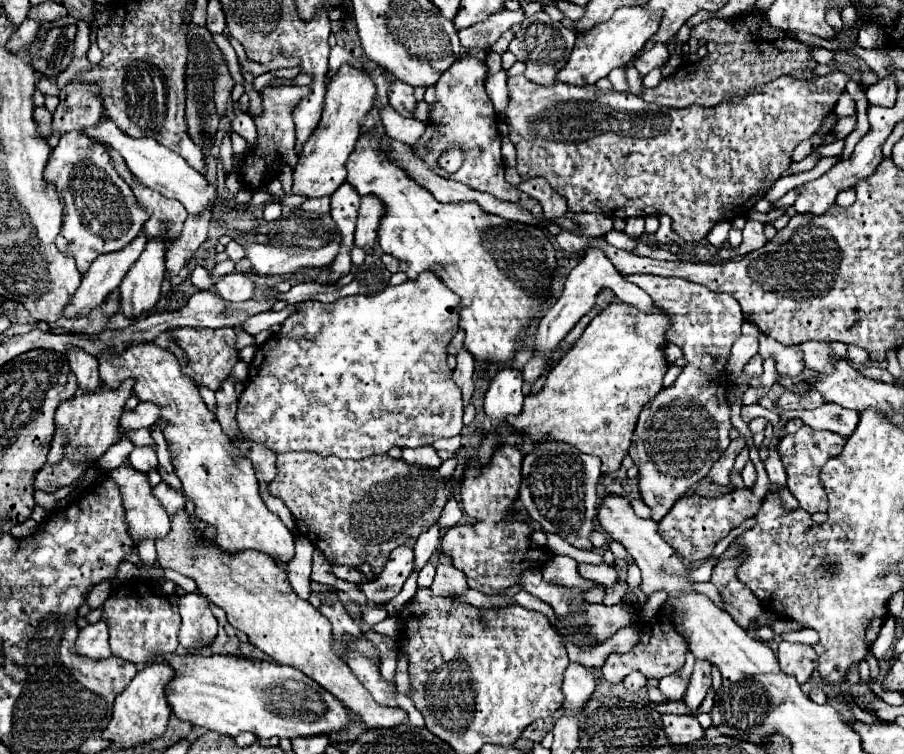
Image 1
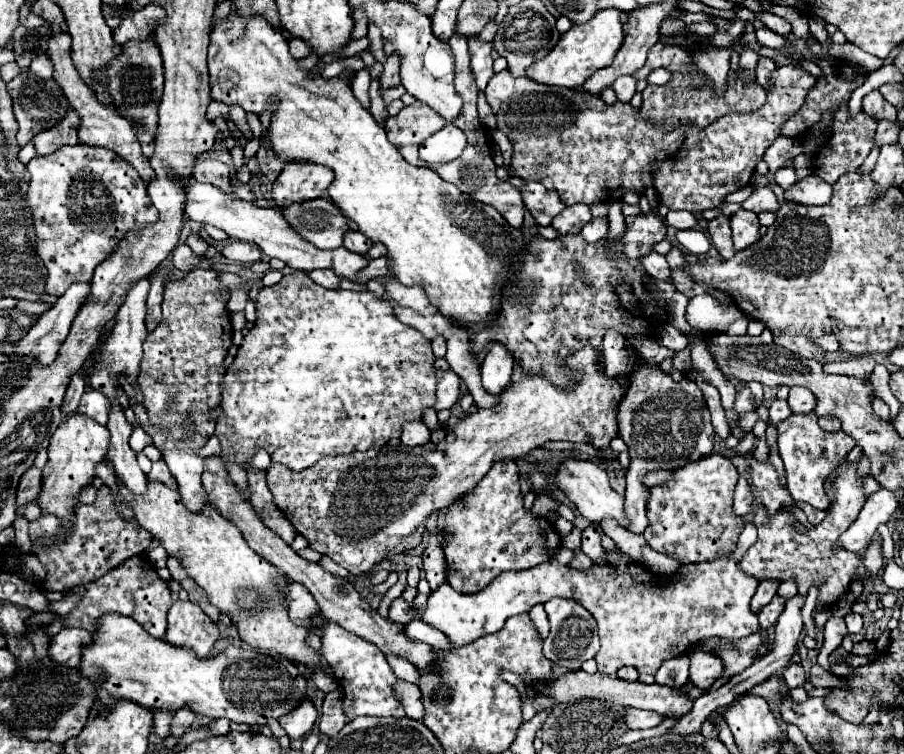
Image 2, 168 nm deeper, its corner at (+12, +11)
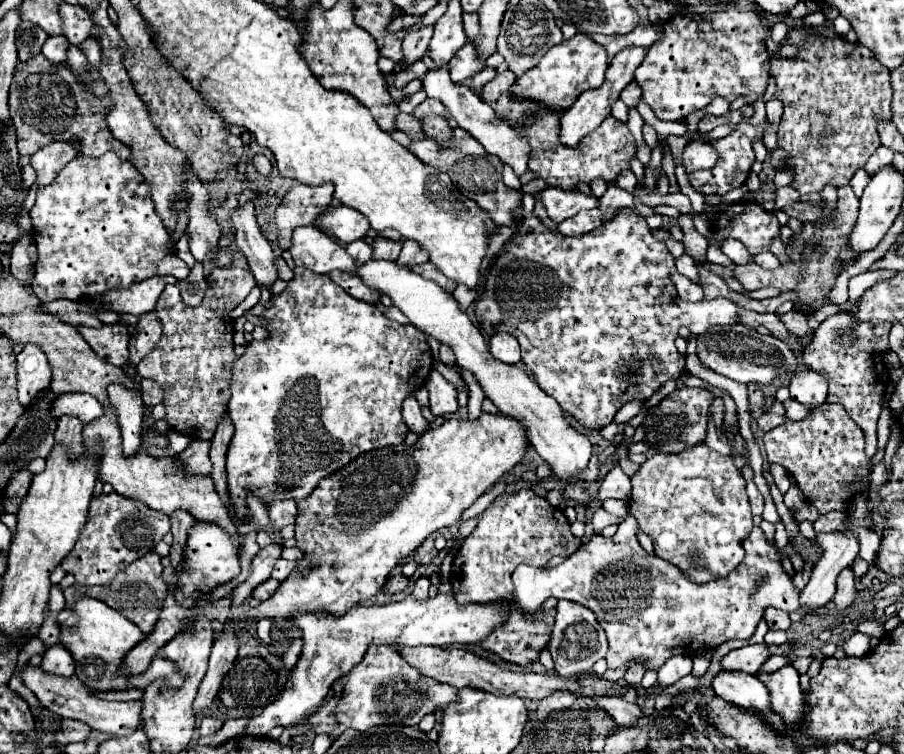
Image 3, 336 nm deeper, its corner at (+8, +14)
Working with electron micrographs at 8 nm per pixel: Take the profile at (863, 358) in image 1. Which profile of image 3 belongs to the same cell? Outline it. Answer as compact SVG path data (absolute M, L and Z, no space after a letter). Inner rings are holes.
M791 310L787 314L779 314L779 320L785 324L785 328L789 332L793 332L795 336L803 338L807 332L809 332L809 326L807 326L807 316L797 312L797 310Z

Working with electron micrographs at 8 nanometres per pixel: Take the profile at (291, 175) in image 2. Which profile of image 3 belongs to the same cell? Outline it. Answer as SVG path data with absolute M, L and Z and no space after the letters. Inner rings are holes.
M301 182L293 184L283 196L281 206L275 212L275 222L279 230L277 244L281 250L291 246L293 230L299 226L311 226L319 214L333 202L333 186L305 186Z

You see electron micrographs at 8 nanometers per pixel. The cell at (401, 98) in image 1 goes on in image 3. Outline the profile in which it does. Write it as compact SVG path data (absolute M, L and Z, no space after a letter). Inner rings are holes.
M423 26L419 30L413 30L403 40L403 52L405 58L401 60L403 66L411 66L413 62L421 60L429 50L429 40L433 36L433 26Z

